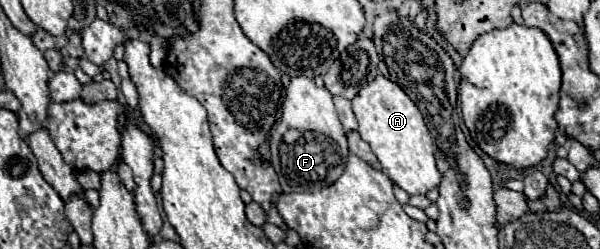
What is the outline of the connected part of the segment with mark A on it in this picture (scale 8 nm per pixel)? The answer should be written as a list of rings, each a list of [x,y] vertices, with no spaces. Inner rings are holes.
[[[379,74],[373,82],[363,86],[351,102],[361,138],[369,142],[381,170],[395,184],[399,184],[407,194],[427,194],[431,188],[439,186],[441,172],[435,166],[435,142],[423,122],[423,116],[419,114],[419,108],[399,88],[399,84]]]

